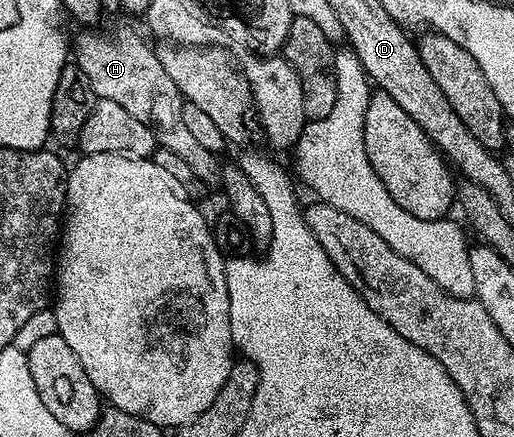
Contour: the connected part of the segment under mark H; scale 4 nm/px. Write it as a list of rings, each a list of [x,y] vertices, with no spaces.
[[[83,28],[73,38],[73,62],[85,72],[89,84],[93,84],[96,99],[113,100],[113,104],[121,104],[132,116],[137,116],[141,124],[145,124],[155,134],[155,141],[160,147],[175,155],[181,156],[185,164],[189,164],[193,176],[203,182],[215,184],[219,182],[221,162],[218,162],[216,151],[205,148],[189,132],[185,119],[181,117],[183,93],[173,84],[169,72],[161,68],[161,60],[154,49],[150,50],[131,30],[119,30],[115,38],[106,38],[95,28]]]

